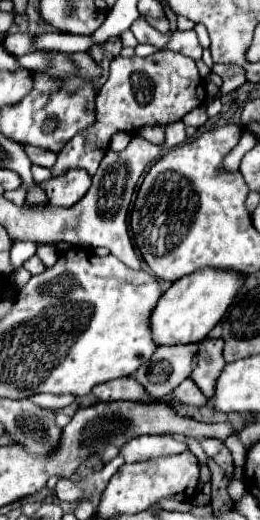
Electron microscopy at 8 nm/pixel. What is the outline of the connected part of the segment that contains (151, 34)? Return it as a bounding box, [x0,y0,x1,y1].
[131,17,173,49]

